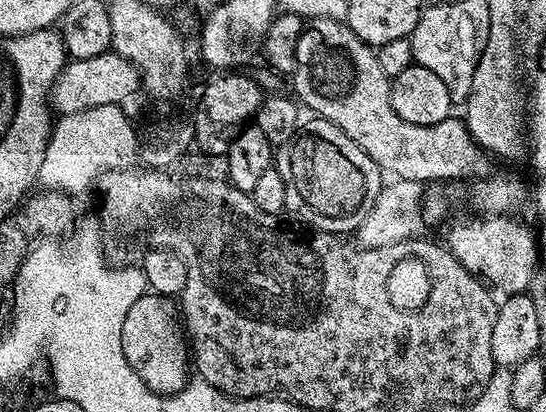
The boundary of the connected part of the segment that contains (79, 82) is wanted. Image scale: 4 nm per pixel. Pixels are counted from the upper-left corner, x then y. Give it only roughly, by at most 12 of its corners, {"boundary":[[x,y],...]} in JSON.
{"boundary":[[118,52],[69,60],[55,78],[54,113],[124,105],[142,87]]}

